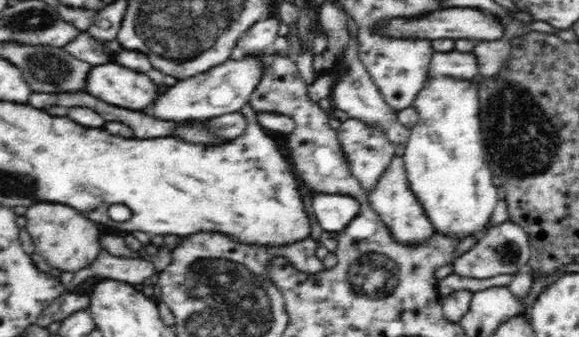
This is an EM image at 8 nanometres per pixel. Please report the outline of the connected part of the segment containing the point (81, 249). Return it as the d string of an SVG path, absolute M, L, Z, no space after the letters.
M37 202L27 208L24 216L25 227L33 239L36 253L43 256L49 266L61 272L75 273L87 268L103 249L99 243L101 226L74 207L62 203Z

